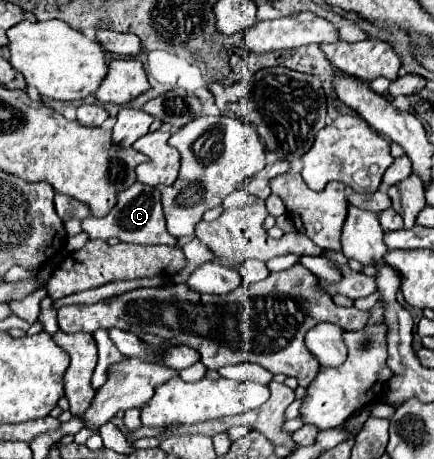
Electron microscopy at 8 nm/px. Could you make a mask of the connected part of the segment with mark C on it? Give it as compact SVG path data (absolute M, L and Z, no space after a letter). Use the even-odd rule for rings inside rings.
M134 183L132 187L120 191L116 207L104 217L104 219L90 219L86 217L82 221L82 231L90 239L110 239L118 237L124 243L136 243L136 245L172 245L176 247L176 237L172 237L166 231L164 225L164 213L162 213L162 203L160 203L160 191L144 185L144 183Z

